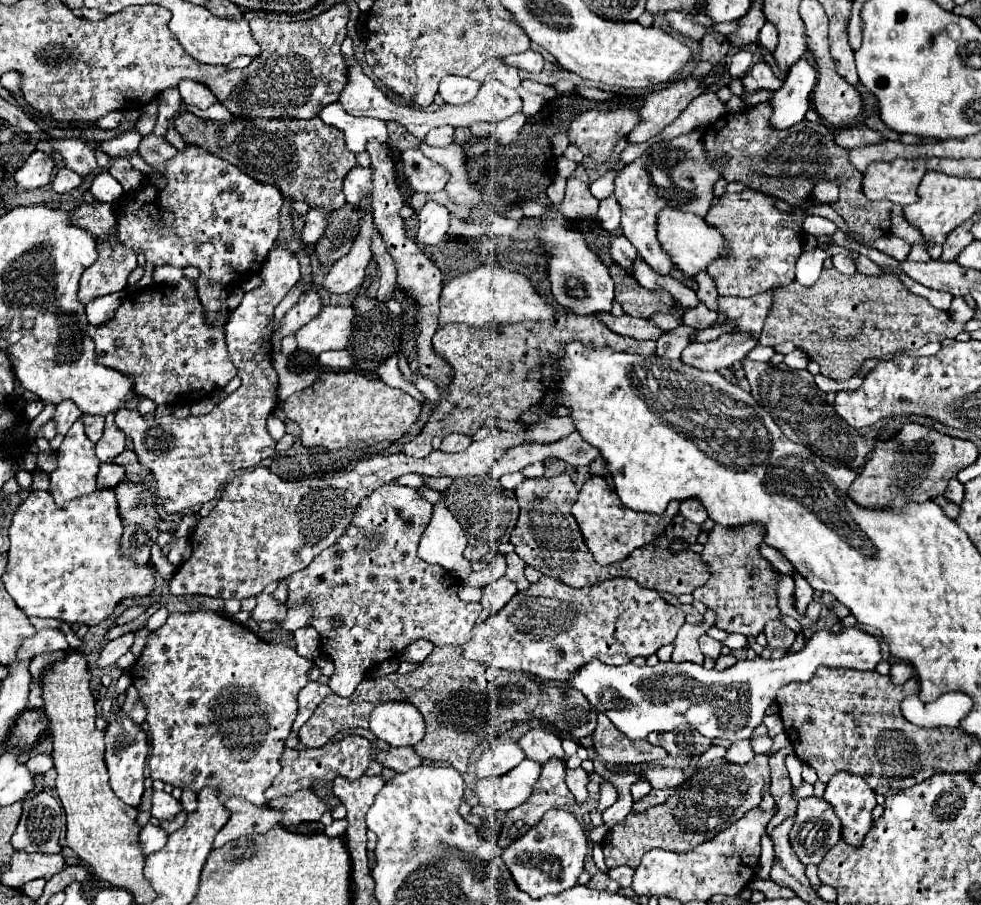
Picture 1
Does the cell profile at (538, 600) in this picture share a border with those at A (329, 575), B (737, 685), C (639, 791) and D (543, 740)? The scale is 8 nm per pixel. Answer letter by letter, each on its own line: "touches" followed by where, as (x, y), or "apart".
A: touches (472, 636)
B: touches (598, 661)
C: apart
D: apart

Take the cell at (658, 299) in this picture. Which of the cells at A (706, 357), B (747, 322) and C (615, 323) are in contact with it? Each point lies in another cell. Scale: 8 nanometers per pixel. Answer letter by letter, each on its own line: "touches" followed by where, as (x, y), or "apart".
A: apart
B: apart
C: touches (637, 316)

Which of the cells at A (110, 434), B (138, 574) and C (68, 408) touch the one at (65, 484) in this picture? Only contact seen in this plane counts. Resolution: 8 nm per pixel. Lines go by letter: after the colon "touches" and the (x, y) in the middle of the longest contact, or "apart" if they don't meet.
A: touches (96, 454)
B: touches (70, 500)
C: touches (71, 426)

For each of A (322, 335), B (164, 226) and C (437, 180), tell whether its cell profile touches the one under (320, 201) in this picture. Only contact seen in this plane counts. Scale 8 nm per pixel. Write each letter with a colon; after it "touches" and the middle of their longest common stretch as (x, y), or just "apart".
A: apart
B: touches (239, 168)
C: apart

